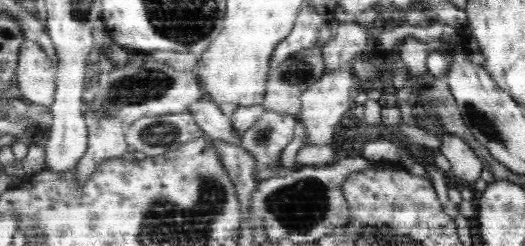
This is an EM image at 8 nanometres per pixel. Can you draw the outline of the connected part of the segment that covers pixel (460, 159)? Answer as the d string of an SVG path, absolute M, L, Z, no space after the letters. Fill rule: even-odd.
M444 132L438 150L450 161L454 176L470 183L474 183L477 178L480 178L483 170L482 162L462 138Z

